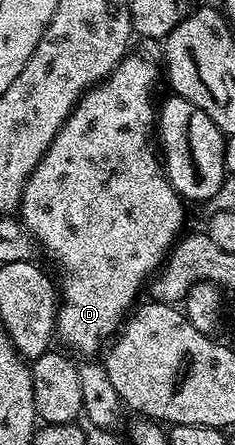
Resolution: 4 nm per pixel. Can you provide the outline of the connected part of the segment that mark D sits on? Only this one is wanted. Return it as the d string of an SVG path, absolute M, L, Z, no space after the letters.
M126 56L112 70L109 77L103 82L98 82L89 87L85 94L77 102L77 107L69 114L69 119L59 128L55 140L47 148L45 155L41 157L39 164L33 169L24 192L21 194L19 218L30 237L43 246L44 250L57 262L60 262L65 272L63 282L59 284L60 304L57 311L56 335L73 349L83 354L93 354L104 347L103 342L112 339L124 323L125 317L136 303L135 298L140 290L148 283L157 270L164 265L173 243L182 237L185 226L185 206L181 195L177 194L170 184L162 159L159 157L159 146L155 141L155 123L159 113L158 107L153 106L153 89L157 86L157 70L145 58L132 58Z

